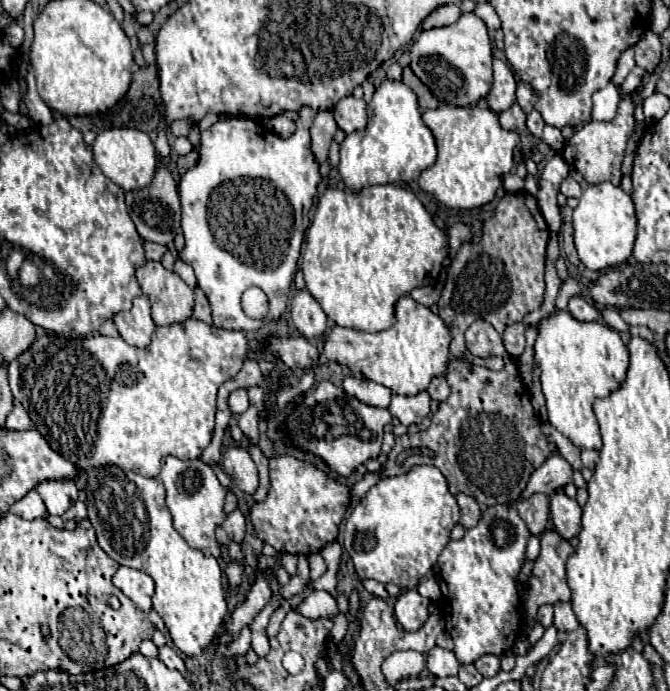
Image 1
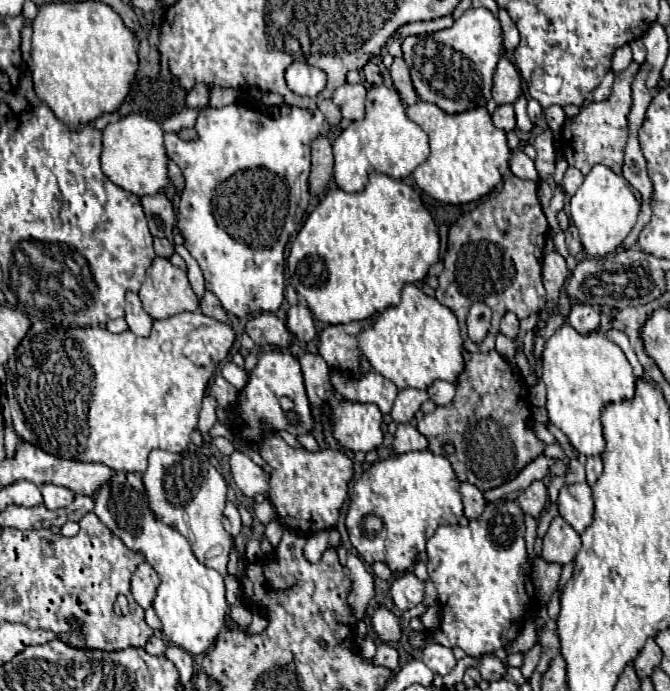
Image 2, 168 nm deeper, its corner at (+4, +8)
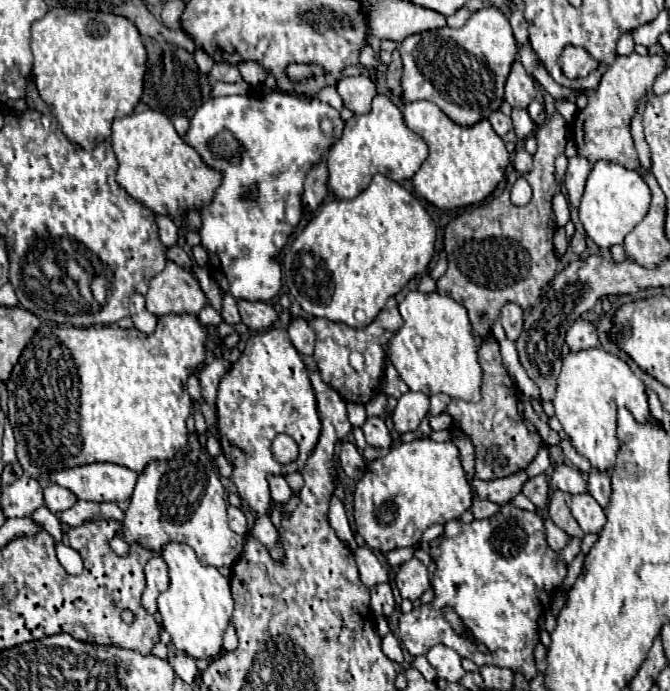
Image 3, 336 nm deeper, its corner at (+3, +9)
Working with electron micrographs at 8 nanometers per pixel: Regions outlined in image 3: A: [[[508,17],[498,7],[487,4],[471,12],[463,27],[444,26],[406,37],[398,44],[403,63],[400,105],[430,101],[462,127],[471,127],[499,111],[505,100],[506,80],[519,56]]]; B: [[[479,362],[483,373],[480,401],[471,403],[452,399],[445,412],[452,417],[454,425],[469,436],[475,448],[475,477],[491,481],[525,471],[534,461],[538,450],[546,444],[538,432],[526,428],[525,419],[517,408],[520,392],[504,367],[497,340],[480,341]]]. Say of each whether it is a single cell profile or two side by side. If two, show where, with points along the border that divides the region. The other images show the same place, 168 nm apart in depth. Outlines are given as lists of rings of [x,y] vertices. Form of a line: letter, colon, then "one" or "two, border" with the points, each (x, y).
A: one
B: one

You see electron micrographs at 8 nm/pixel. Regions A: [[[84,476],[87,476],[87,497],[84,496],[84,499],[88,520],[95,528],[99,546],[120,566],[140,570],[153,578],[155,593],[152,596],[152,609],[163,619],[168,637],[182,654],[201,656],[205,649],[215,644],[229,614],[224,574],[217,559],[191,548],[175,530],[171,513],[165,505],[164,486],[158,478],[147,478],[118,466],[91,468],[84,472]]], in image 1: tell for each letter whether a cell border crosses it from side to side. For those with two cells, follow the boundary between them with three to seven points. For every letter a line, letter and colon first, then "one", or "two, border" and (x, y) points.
A: one

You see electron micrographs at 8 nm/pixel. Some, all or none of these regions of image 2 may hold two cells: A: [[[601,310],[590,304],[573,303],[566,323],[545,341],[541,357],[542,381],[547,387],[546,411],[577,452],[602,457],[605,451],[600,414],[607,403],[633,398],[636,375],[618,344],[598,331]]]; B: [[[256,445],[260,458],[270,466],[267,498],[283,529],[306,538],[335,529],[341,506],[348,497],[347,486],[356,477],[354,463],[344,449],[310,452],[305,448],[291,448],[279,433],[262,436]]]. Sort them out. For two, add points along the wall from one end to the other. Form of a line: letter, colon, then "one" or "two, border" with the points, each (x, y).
A: two, border (567, 323), (570, 323), (579, 332), (589, 333), (593, 330), (597, 331)
B: one

